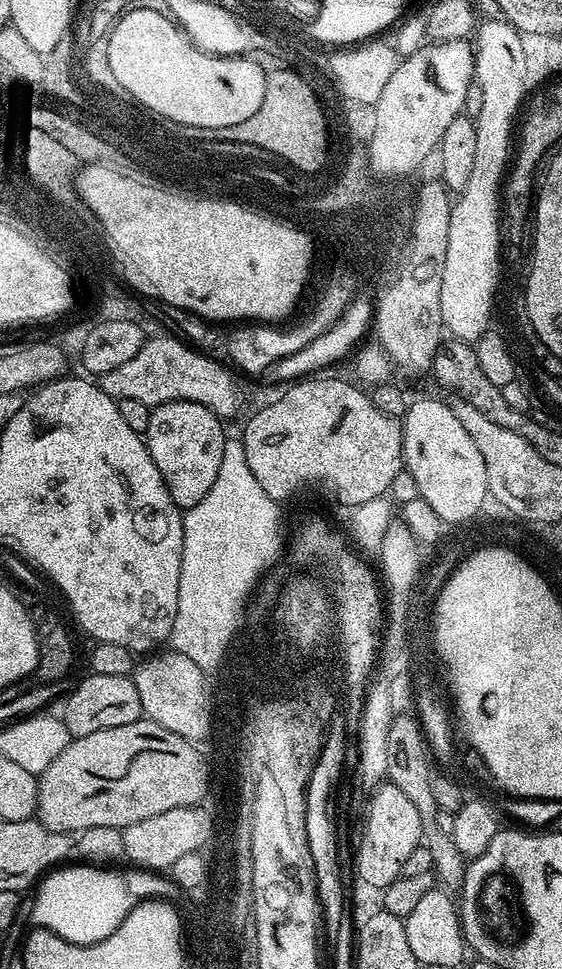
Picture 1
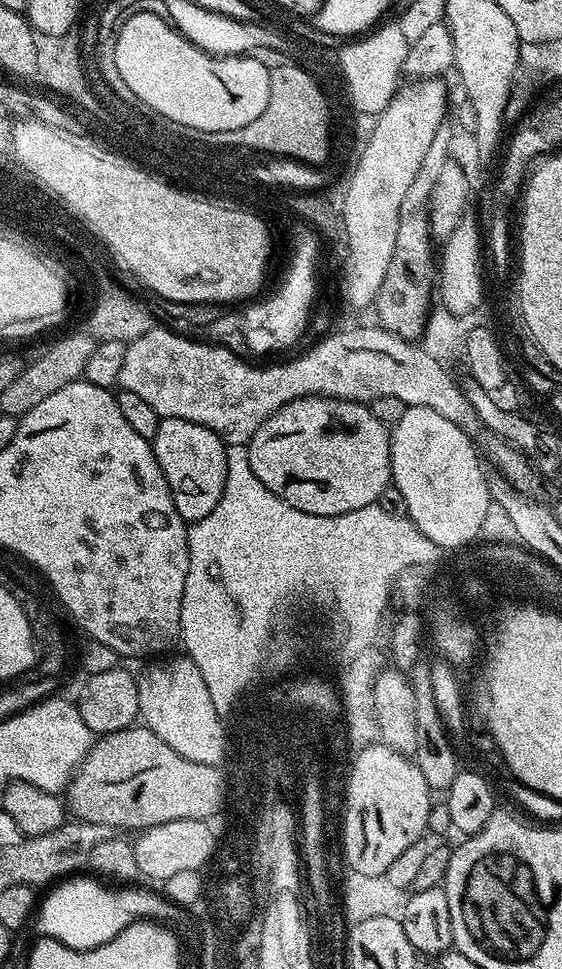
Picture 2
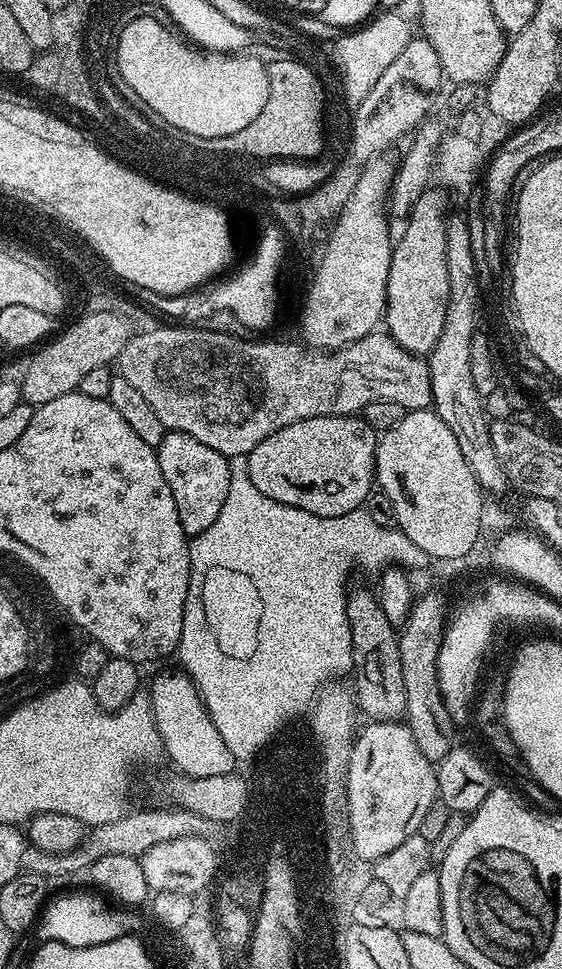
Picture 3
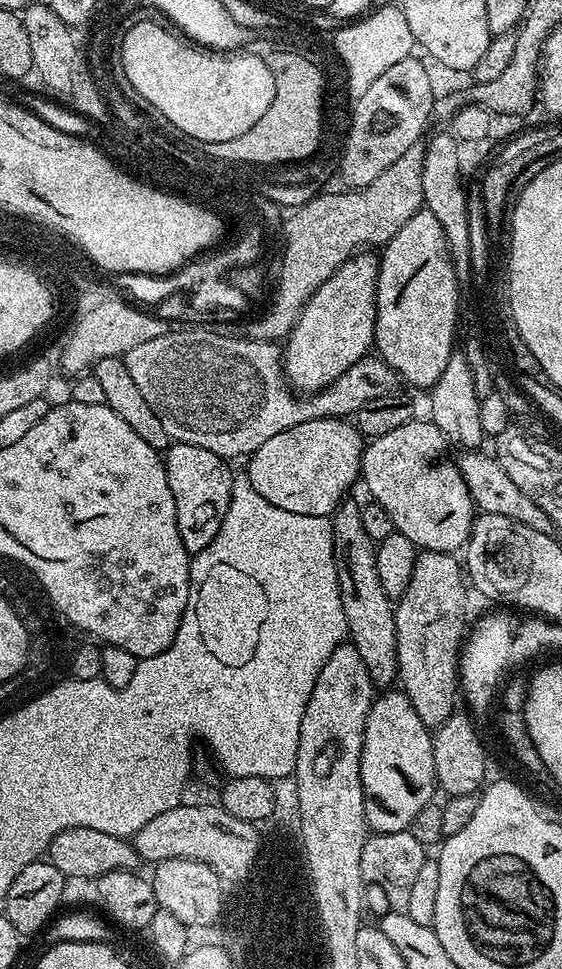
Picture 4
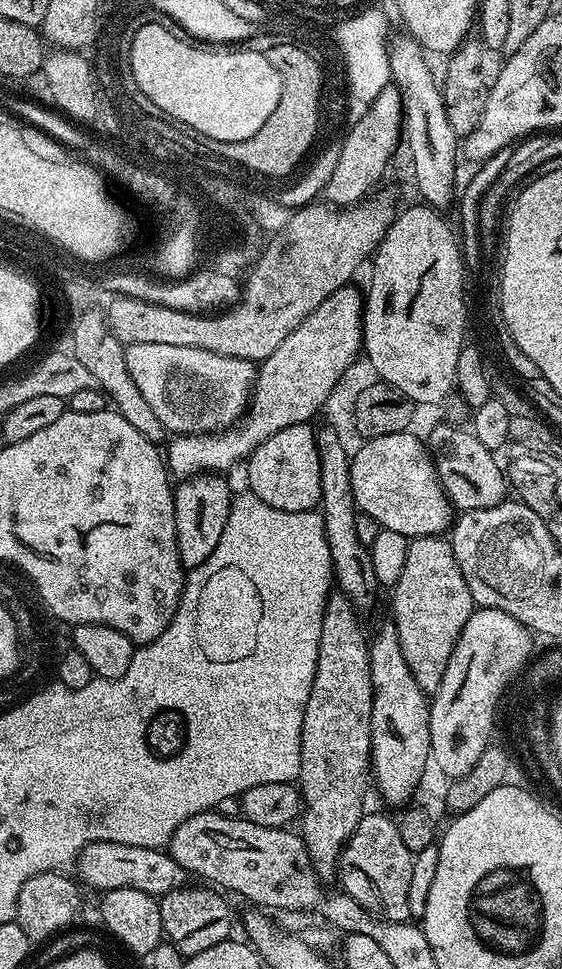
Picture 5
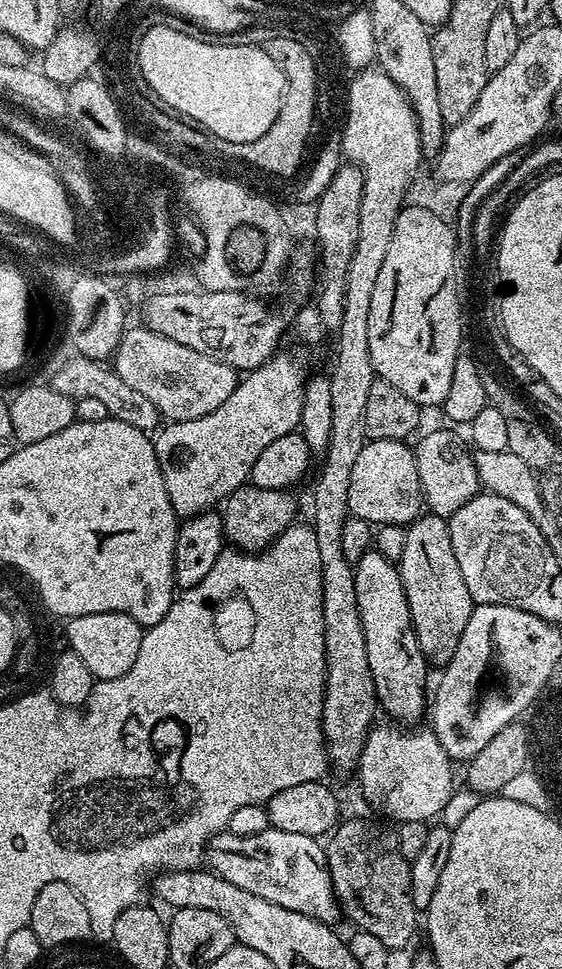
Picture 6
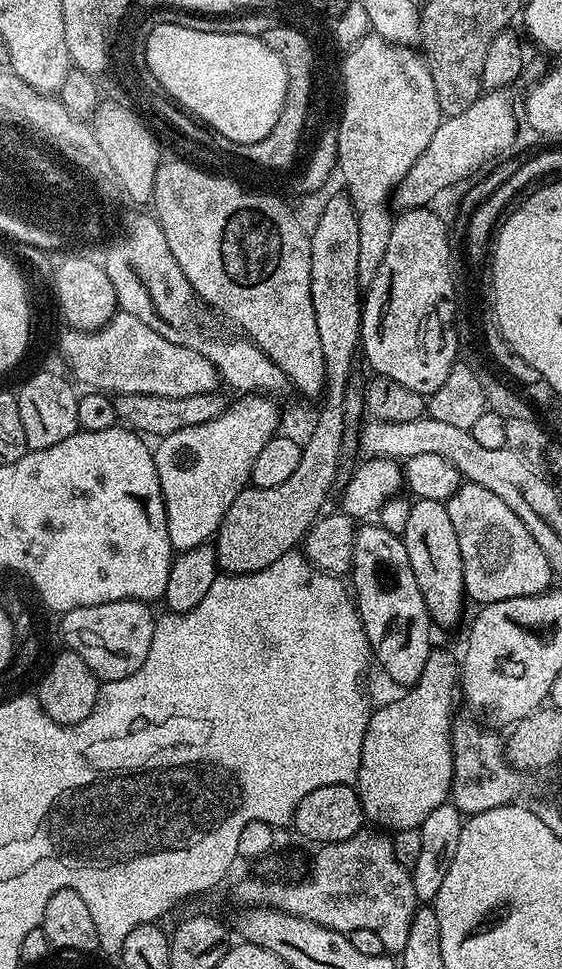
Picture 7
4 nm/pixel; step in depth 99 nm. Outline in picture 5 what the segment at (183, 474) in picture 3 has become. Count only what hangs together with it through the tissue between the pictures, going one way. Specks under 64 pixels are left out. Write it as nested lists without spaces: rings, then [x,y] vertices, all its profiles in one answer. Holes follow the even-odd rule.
[[[192,474],[181,479],[174,488],[174,522],[180,561],[185,569],[191,570],[202,566],[210,554],[214,554],[214,546],[218,546],[218,538],[222,538],[222,530],[226,530],[228,516],[232,513],[234,491],[220,474]]]

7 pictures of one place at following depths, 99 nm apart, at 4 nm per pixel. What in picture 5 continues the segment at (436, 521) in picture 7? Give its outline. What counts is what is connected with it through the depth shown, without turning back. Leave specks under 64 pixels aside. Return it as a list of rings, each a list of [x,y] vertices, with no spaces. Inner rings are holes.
[[[441,535],[411,539],[405,569],[391,596],[391,619],[398,630],[403,658],[419,688],[425,695],[432,696],[442,682],[462,628],[476,609],[469,586],[454,558],[451,541]]]

